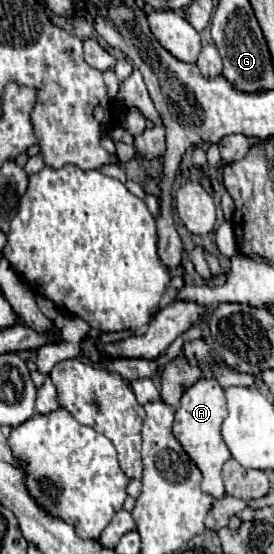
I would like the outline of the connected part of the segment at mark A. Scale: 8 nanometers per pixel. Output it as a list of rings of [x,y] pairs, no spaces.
[[[200,378],[180,400],[174,418],[174,436],[186,450],[186,454],[194,460],[198,470],[202,472],[202,488],[214,498],[224,496],[222,484],[222,466],[230,458],[230,450],[220,436],[220,426],[226,416],[226,398],[222,386],[214,378]]]

